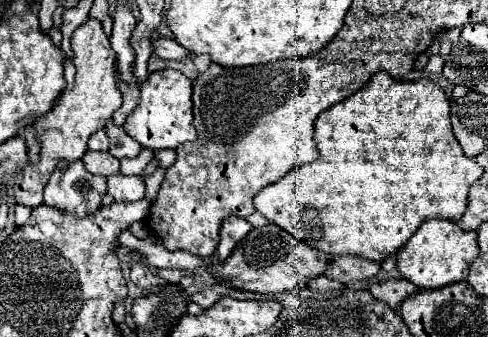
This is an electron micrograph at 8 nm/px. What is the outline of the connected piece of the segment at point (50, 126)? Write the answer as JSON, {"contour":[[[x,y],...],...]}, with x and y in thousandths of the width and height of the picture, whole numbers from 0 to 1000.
{"contour":[[[180,50],[172,74],[164,74],[148,104],[152,145],[152,193],[156,193],[156,240],[148,264],[135,264],[102,335],[74,353],[74,389],[86,418],[82,484],[74,496],[57,490],[33,525],[33,602],[74,614],[86,602],[90,549],[123,472],[156,478],[176,454],[176,424],[189,395],[209,383],[217,359],[234,341],[250,312],[250,276],[238,246],[234,181],[238,157],[225,139],[225,116],[209,86],[209,68],[193,50]]]}

